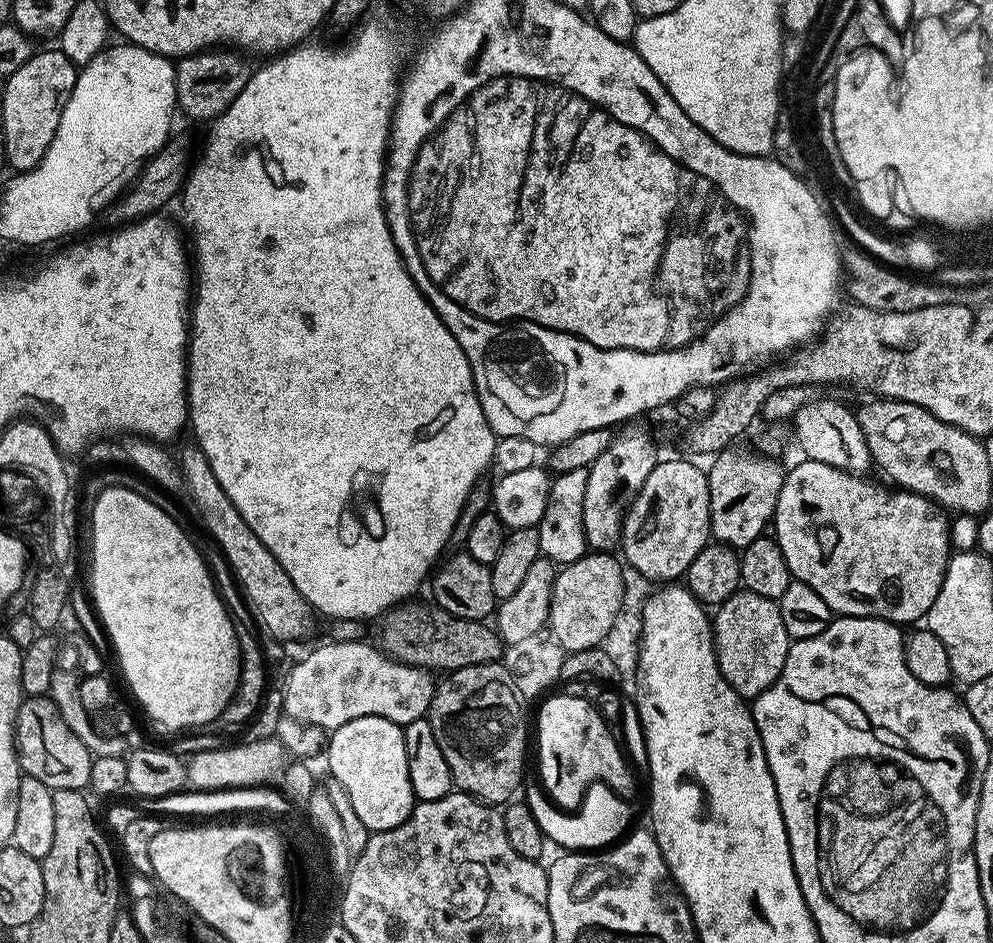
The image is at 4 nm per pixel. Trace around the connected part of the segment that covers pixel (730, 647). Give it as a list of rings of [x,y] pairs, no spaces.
[[[738,590],[715,612],[712,642],[716,646],[720,672],[740,696],[755,698],[762,695],[786,666],[790,637],[786,634],[786,626],[782,626],[779,603],[762,598],[762,594]]]

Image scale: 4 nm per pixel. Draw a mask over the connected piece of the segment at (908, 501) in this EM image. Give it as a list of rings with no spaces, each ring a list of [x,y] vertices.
[[[801,459],[799,463],[794,465],[792,469],[790,467],[787,469],[784,485],[778,494],[776,515],[774,517],[777,524],[775,539],[780,543],[780,549],[786,558],[793,577],[806,582],[806,586],[814,589],[822,598],[822,602],[826,602],[826,606],[830,606],[836,616],[873,616],[879,620],[888,620],[892,624],[901,626],[912,624],[915,620],[923,621],[927,617],[930,606],[934,606],[934,598],[938,598],[938,590],[942,590],[942,578],[946,574],[946,566],[950,555],[950,545],[948,543],[950,520],[945,509],[916,492],[893,490],[891,487],[888,487],[888,489],[883,488],[880,484],[871,484],[870,481],[864,480],[868,478],[855,472],[843,472],[834,466],[826,466],[822,462],[814,462],[813,460]]]

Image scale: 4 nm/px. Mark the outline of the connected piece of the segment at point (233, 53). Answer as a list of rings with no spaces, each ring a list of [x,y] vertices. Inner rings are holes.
[[[205,50],[192,56],[182,56],[176,65],[176,105],[192,120],[211,122],[221,116],[234,98],[242,94],[253,69],[236,50]]]

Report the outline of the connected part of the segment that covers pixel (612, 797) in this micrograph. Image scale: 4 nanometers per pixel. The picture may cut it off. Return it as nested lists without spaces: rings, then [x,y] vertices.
[[[534,783],[525,785],[524,801],[529,806],[536,822],[538,822],[545,837],[552,843],[562,846],[569,851],[602,850],[617,843],[629,829],[630,808],[619,793],[604,783],[594,783],[584,793],[583,802],[575,812],[563,812],[554,806],[548,806],[548,800],[543,789]]]

